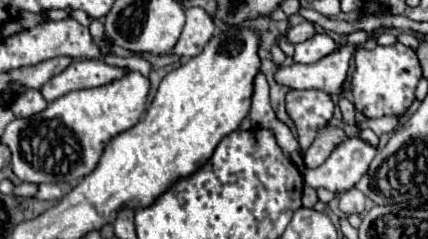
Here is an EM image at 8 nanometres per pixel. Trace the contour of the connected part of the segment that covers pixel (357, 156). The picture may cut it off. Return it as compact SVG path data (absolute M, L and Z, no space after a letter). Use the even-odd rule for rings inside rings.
M347 138L331 156L313 170L303 172L303 180L311 188L327 188L329 192L345 192L353 188L369 170L377 150L361 138Z

